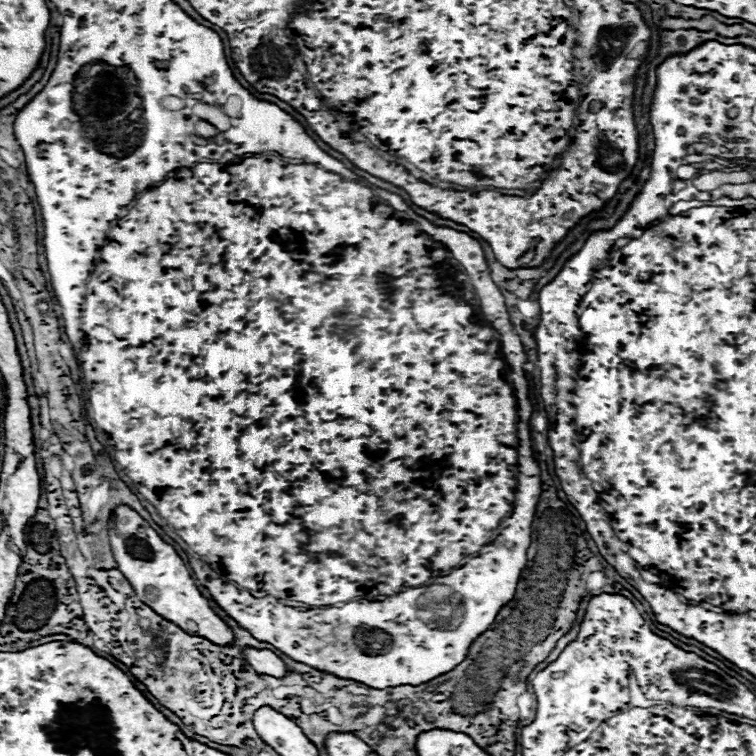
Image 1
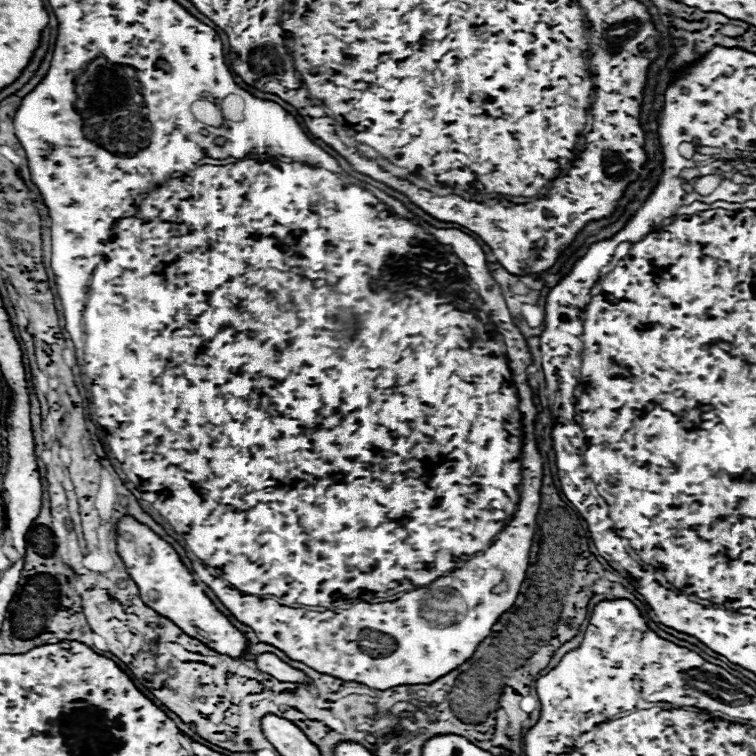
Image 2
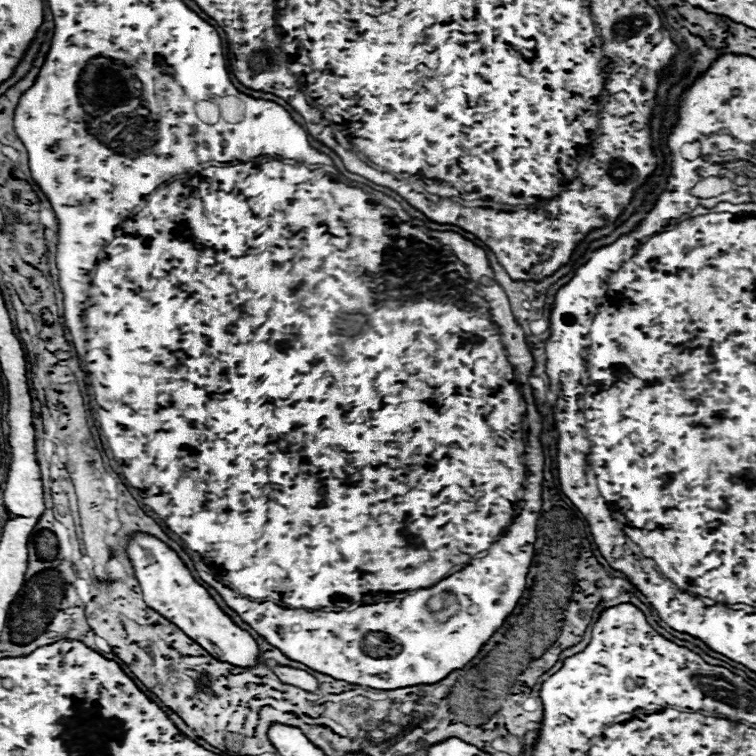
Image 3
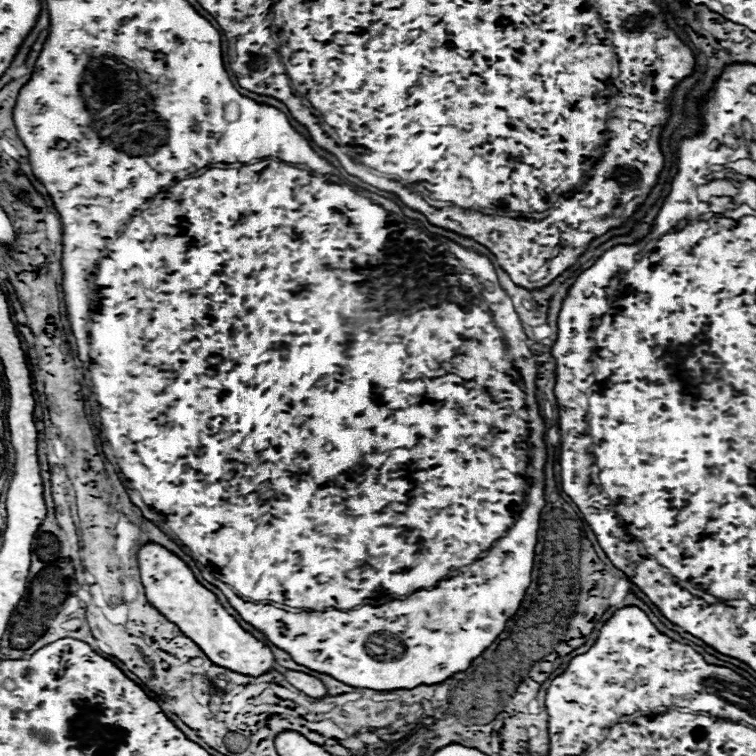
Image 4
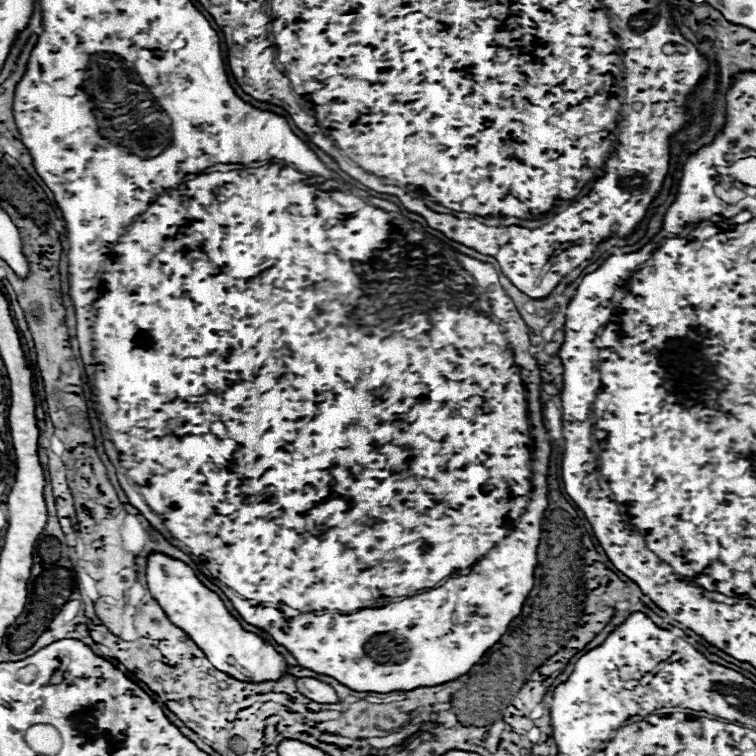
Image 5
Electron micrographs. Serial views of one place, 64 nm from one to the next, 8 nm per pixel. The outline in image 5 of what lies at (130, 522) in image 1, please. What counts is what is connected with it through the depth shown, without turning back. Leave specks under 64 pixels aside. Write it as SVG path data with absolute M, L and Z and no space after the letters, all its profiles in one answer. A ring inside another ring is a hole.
M152 554L148 558L146 568L146 580L152 596L158 600L166 616L172 624L180 626L206 654L210 664L240 680L240 682L278 682L282 676L288 676L288 664L282 654L274 650L274 646L260 636L246 632L240 622L228 612L224 602L218 594L208 590L194 574L192 568L188 568L184 562L168 558L164 554Z

